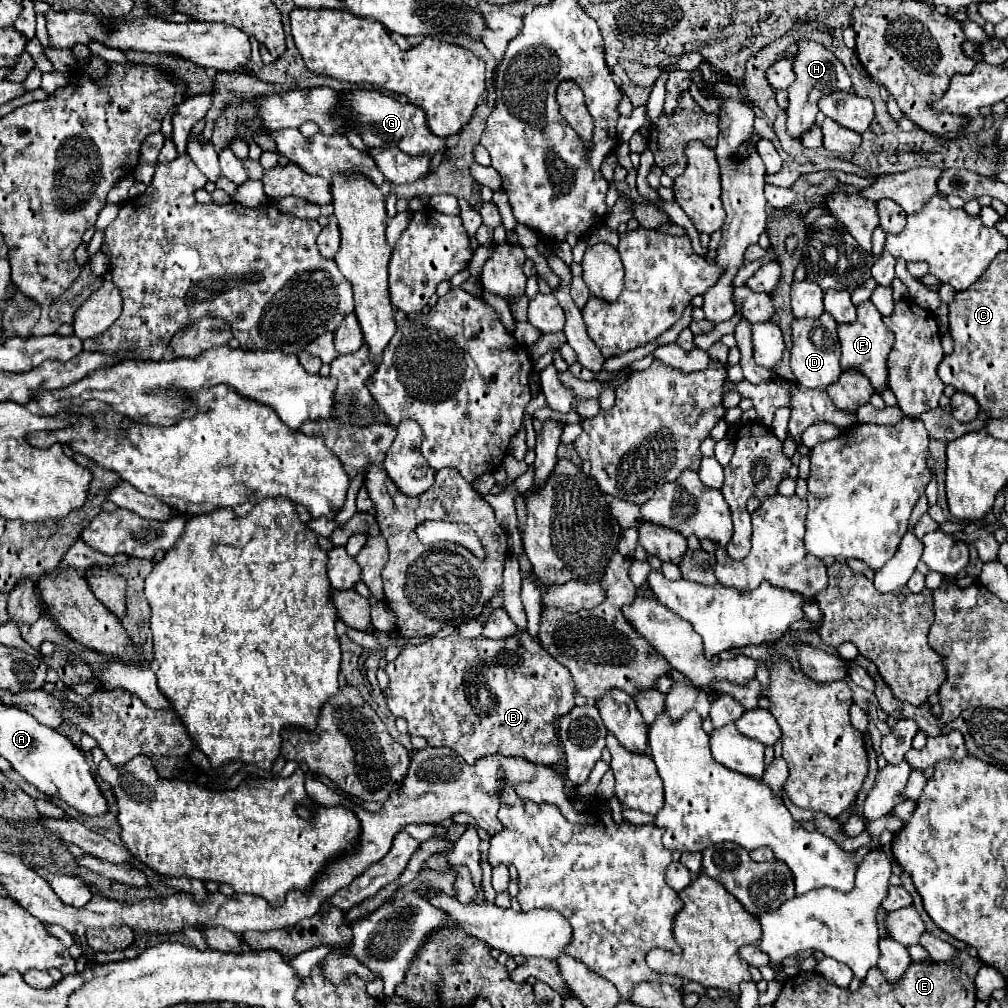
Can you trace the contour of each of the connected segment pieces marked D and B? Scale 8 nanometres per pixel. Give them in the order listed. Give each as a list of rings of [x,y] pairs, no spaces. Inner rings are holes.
[[[824,313],[818,319],[794,319],[792,323],[792,357],[790,369],[796,381],[808,389],[826,389],[834,381],[838,381],[840,369],[840,341],[836,333],[836,321]]]
[[[526,631],[502,641],[466,639],[460,635],[430,637],[424,645],[404,647],[402,653],[386,665],[390,677],[384,699],[394,717],[404,717],[410,737],[424,737],[428,745],[450,747],[466,763],[474,763],[482,755],[524,757],[534,763],[552,765],[564,759],[558,739],[558,721],[574,709],[574,681],[570,673],[540,647]]]

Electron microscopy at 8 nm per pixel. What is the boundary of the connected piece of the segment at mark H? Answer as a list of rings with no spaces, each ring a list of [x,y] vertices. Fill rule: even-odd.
[[[800,41],[798,43],[798,53],[794,57],[794,71],[796,71],[796,81],[790,85],[788,89],[788,99],[790,105],[786,109],[788,115],[788,133],[794,139],[802,139],[802,135],[812,129],[816,113],[818,113],[818,99],[830,91],[850,91],[852,81],[848,71],[844,69],[844,65],[834,57],[834,53],[830,53],[828,49],[824,49],[820,43],[814,41]]]

